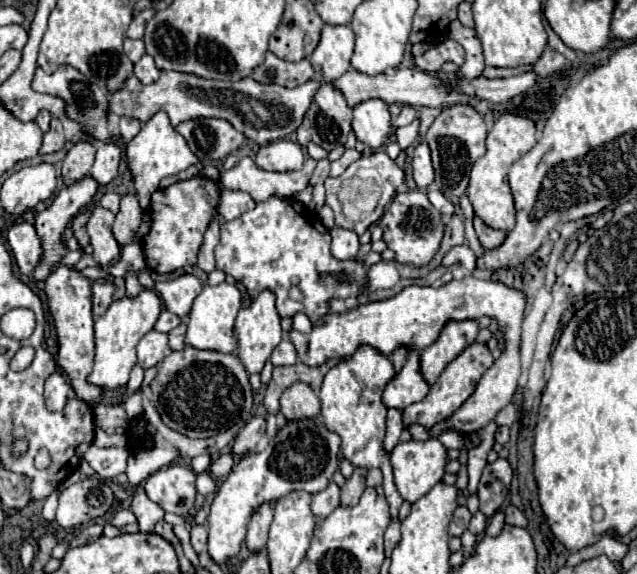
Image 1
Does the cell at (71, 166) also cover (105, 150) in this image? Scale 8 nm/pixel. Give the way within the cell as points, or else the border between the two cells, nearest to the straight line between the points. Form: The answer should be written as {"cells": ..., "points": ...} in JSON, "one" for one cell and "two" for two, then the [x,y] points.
{"cells":"two","points":[[91,174],[91,170],[96,156],[96,148],[94,142]]}

